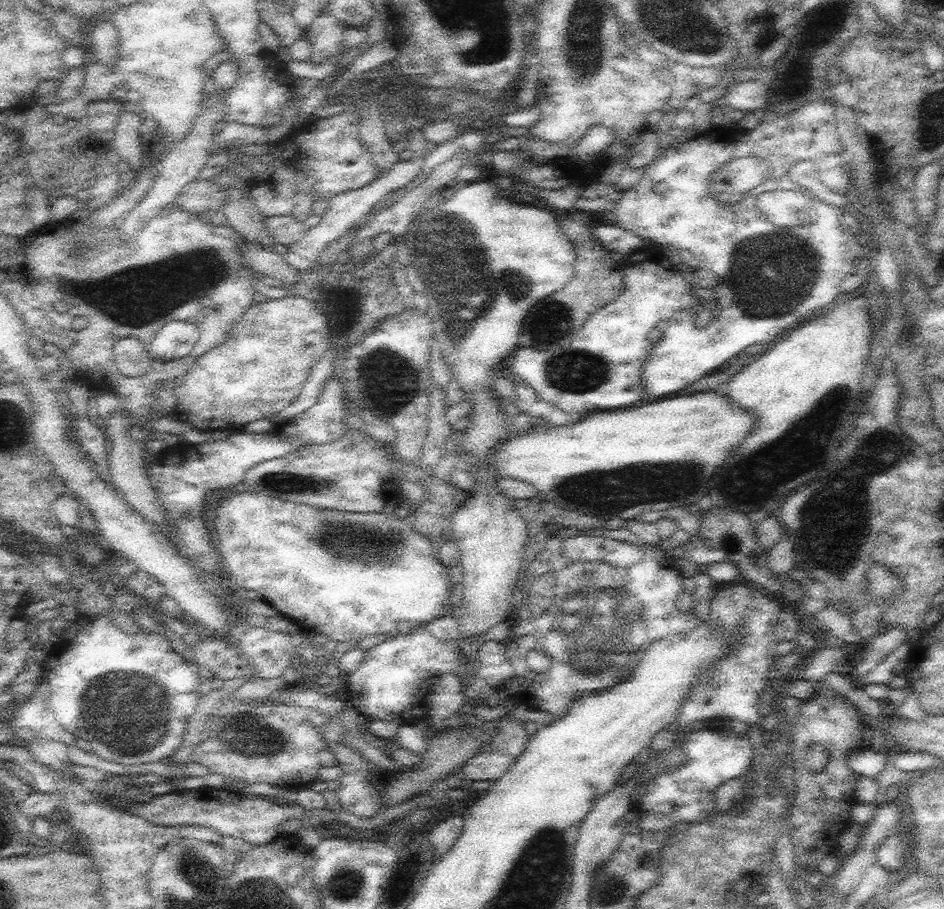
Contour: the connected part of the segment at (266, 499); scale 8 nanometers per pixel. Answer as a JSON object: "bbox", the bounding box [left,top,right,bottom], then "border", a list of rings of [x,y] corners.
{"bbox":[215,490,455,644],"border":[[[233,490],[231,496],[221,498],[215,516],[215,548],[221,554],[221,564],[231,588],[239,598],[257,592],[283,618],[293,620],[303,634],[327,634],[337,644],[349,640],[361,642],[375,634],[385,634],[387,640],[391,640],[451,614],[455,608],[449,598],[449,568],[441,564],[439,550],[431,540],[413,528],[413,514],[397,518],[395,512],[365,514],[317,510],[269,494]]]}

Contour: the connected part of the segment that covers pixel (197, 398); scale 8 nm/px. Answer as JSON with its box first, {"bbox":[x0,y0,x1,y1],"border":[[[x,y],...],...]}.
{"bbox":[171,296,329,434],"border":[[[285,296],[271,298],[261,304],[253,304],[243,318],[235,324],[231,338],[227,338],[211,352],[205,352],[191,364],[189,372],[183,376],[179,386],[173,386],[173,394],[177,398],[171,414],[189,424],[191,428],[213,434],[215,430],[233,430],[235,426],[247,426],[255,420],[275,420],[275,416],[297,400],[309,372],[319,364],[325,350],[329,348],[329,322],[323,316],[323,310],[313,302],[311,296]]]}

